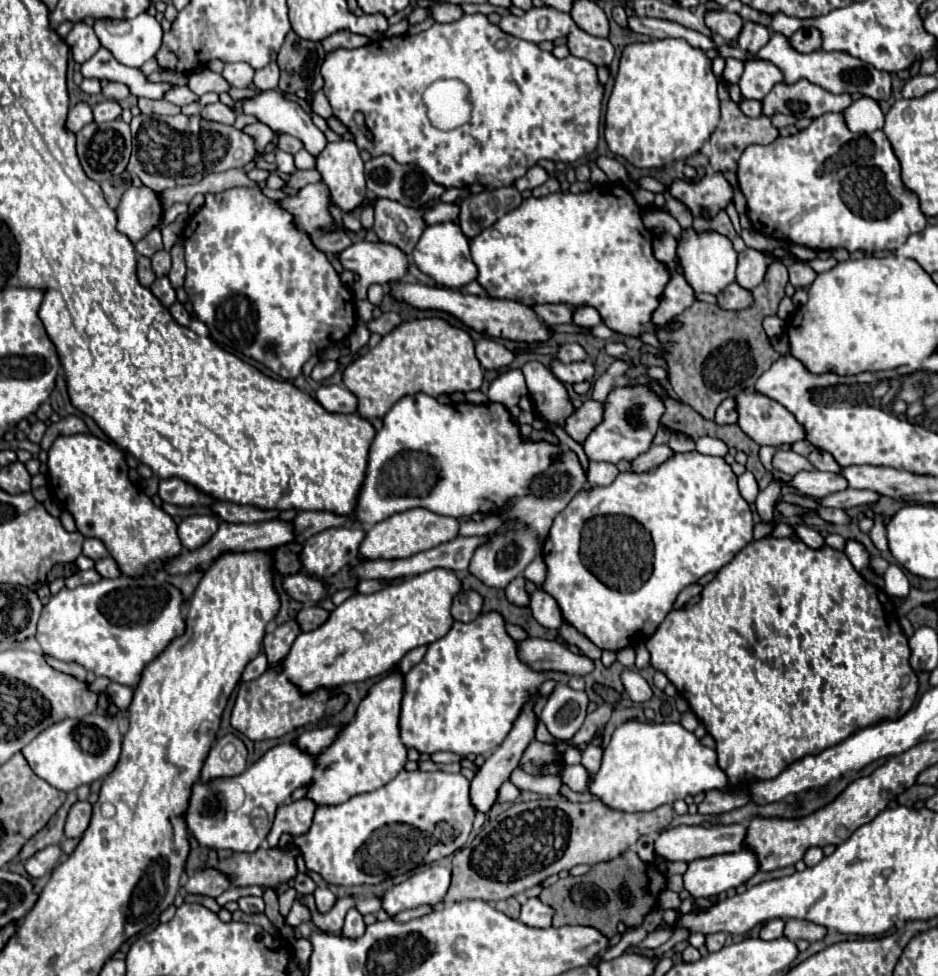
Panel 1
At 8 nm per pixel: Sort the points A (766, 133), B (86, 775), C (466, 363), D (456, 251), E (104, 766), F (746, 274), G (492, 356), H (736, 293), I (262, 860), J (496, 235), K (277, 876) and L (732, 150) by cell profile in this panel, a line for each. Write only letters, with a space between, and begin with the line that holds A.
A L
B E
C
D
F
G
H
I K
J

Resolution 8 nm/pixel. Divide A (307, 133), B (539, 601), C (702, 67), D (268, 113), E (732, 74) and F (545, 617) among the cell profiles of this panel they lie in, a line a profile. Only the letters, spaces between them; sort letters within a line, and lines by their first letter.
A D
B F
C
E

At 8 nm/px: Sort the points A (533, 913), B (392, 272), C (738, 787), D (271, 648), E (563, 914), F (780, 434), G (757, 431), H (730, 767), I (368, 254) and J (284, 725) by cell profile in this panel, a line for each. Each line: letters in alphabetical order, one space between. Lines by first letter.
A
B I
C H
D J
E
F G

